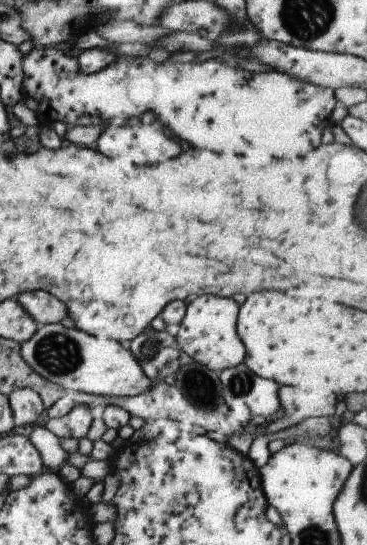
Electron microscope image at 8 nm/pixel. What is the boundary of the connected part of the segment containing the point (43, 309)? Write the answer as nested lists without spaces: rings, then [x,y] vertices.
[[[21,292],[16,300],[40,326],[60,323],[67,316],[63,302],[53,298],[49,292]]]

